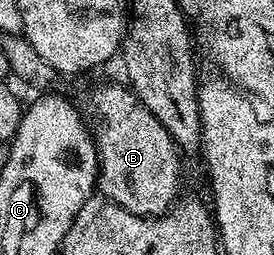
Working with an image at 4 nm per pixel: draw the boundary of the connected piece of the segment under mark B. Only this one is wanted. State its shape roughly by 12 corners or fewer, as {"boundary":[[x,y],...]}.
{"boundary":[[132,88],[89,97],[99,193],[144,219],[179,197],[182,154]]}

